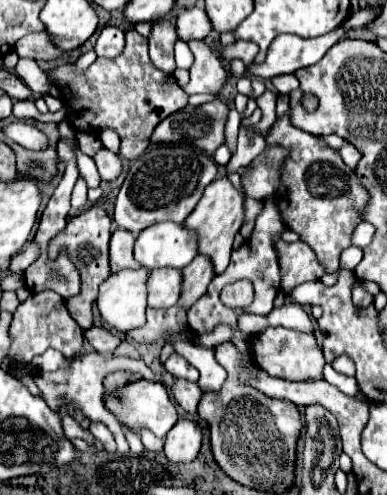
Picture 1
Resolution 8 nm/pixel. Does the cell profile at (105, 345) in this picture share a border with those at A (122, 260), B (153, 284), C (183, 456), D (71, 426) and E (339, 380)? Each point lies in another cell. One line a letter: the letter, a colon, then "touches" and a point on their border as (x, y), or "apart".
A: apart
B: apart
C: apart
D: apart
E: apart

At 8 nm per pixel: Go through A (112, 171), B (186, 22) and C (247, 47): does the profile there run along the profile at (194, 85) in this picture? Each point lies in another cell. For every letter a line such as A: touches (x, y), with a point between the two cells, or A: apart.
A: apart
B: touches (195, 39)
C: touches (219, 55)

